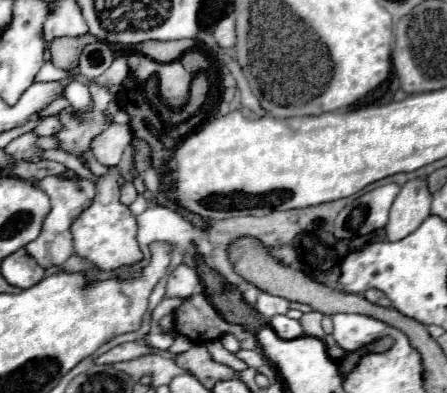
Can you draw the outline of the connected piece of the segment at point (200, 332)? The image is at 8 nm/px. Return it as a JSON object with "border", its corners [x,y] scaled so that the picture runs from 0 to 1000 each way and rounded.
{"border":[[[432,748],[391,789],[391,840],[436,875],[459,875],[494,860],[503,845],[517,845],[539,870],[539,885],[575,885],[570,855],[535,824],[503,819],[454,748]]]}

